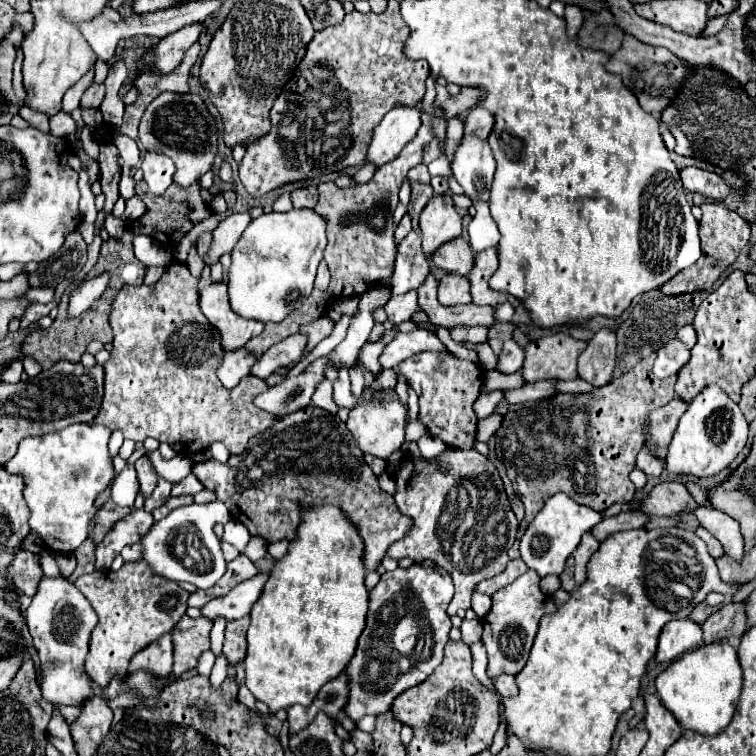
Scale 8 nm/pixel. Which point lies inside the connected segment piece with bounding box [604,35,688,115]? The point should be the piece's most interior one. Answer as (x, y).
(651, 73)

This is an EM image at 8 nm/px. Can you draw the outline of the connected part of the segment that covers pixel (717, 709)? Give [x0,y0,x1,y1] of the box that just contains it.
[656,641,742,737]

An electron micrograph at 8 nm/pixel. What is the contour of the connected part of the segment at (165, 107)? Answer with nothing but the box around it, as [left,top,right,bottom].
[138,93,218,187]

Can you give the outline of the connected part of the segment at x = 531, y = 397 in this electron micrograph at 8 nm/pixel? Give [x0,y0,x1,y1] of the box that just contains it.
[504,381,556,405]

